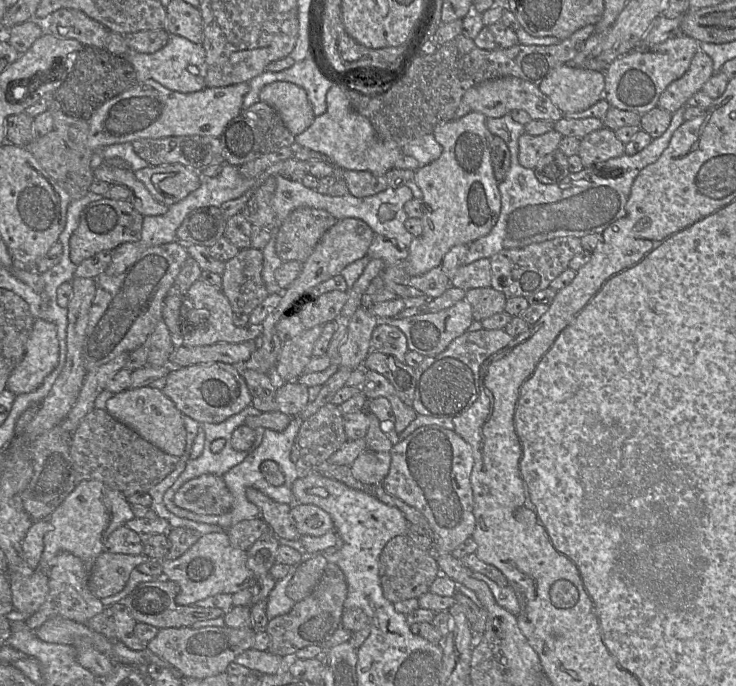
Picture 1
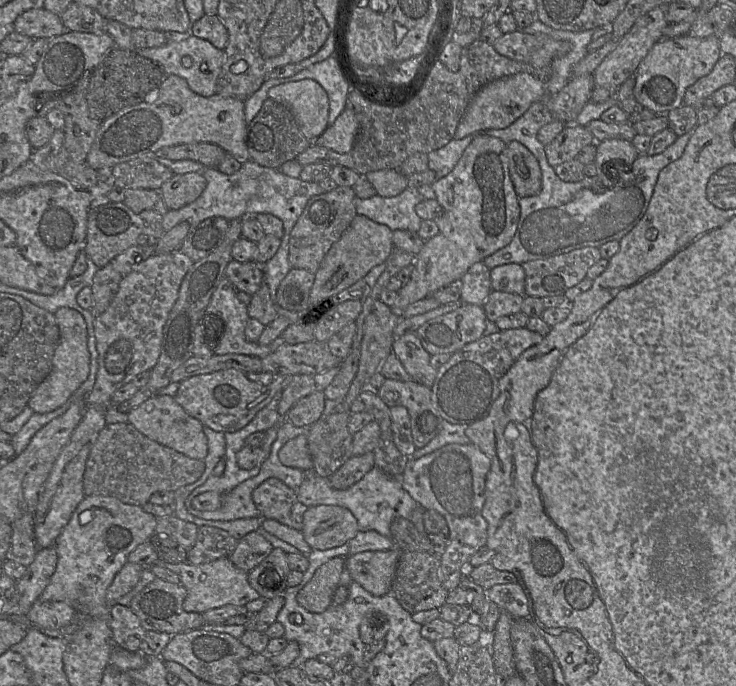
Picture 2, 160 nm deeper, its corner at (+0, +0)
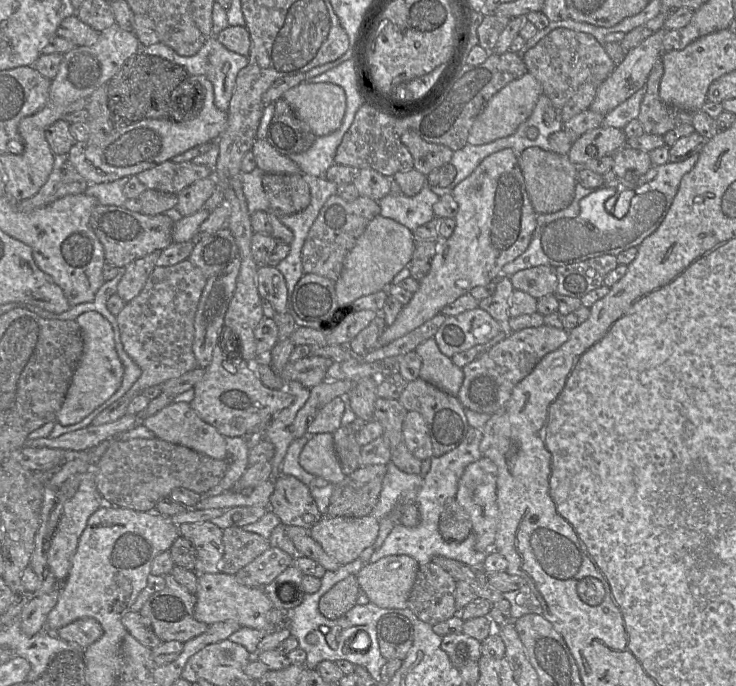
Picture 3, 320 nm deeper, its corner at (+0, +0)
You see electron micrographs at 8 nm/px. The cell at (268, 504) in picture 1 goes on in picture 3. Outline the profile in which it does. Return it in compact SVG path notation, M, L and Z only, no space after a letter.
M283 473L275 479L269 509L278 516L284 526L309 529L321 517L310 493L310 486Z

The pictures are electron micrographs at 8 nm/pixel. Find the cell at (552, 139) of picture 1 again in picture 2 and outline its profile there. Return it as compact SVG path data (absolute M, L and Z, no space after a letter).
M564 124L564 129L545 146L548 163L555 167L563 162L575 159L579 151L595 140L586 126L579 124Z

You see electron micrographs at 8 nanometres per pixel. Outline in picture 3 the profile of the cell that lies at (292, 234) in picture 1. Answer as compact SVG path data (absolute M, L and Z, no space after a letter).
M337 195L329 197L310 228L302 248L301 259L304 273L317 274L336 282L343 269L346 256L368 224L378 215L380 215L378 201L367 196L360 196L352 202Z

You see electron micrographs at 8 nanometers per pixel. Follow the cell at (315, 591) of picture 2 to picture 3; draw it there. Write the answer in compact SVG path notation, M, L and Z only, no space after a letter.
M350 575L321 596L318 604L319 611L326 618L339 618L357 603L359 593L360 586L356 576Z

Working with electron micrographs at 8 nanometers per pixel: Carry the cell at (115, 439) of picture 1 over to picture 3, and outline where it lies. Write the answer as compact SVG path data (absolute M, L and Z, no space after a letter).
M157 437L115 440L95 467L95 484L106 504L148 512L174 488L183 487L199 494L207 492L217 486L227 468L225 459L214 459Z

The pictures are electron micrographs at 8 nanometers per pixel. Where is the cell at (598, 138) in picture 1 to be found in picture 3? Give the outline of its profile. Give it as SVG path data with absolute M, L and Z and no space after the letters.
M625 145L614 153L612 171L617 179L632 180L648 172L652 166L649 154Z

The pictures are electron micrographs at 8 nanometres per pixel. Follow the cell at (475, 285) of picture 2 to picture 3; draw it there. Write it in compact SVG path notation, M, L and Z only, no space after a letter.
M500 276L495 281L496 289L493 295L480 300L478 308L488 312L500 325L501 332L509 336L514 331L511 329L508 313L508 300L514 291L510 278Z

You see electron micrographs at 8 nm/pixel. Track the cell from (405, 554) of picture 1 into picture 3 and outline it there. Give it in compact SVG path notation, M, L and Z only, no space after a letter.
M430 562L420 565L408 599L408 608L431 626L456 614L456 580L443 568Z

